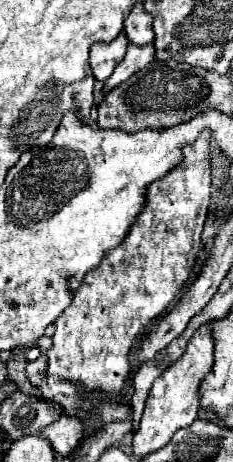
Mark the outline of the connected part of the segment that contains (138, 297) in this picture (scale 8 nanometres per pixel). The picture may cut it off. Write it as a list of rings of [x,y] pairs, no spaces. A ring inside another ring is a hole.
[[[202,132],[192,146],[182,150],[184,158],[164,178],[150,182],[146,188],[146,206],[130,226],[124,242],[104,254],[102,262],[90,270],[84,280],[70,278],[72,304],[54,322],[54,344],[48,354],[48,374],[60,380],[70,380],[86,388],[118,394],[130,376],[128,354],[136,338],[142,336],[168,310],[168,304],[180,294],[188,280],[194,260],[200,252],[200,234],[210,202],[210,132]]]

